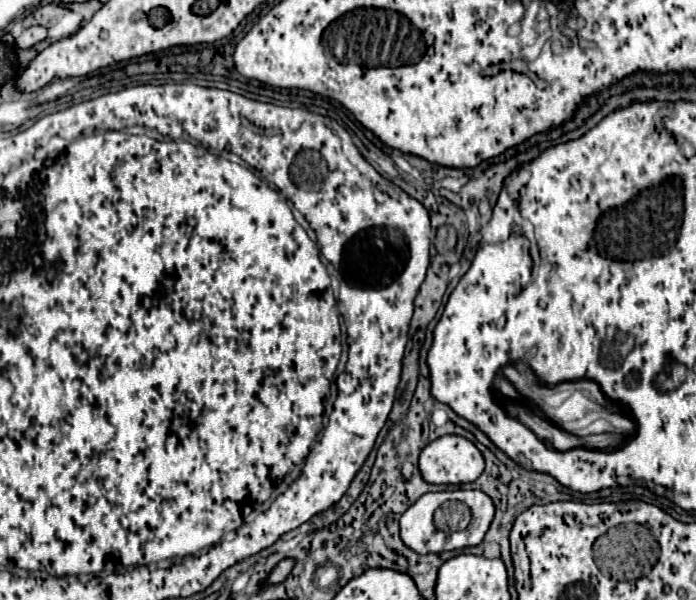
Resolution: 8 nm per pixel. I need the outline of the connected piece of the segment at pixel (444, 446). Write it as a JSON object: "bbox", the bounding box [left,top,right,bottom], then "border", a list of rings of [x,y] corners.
{"bbox":[419,435,485,483],"border":[[[459,435],[439,437],[419,455],[419,471],[427,483],[471,483],[483,469],[485,461],[479,449]]]}

